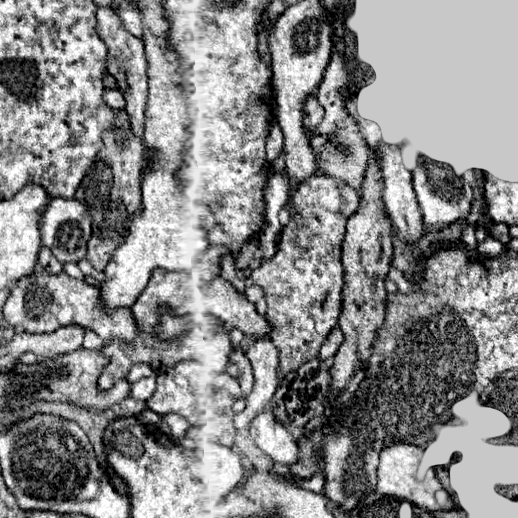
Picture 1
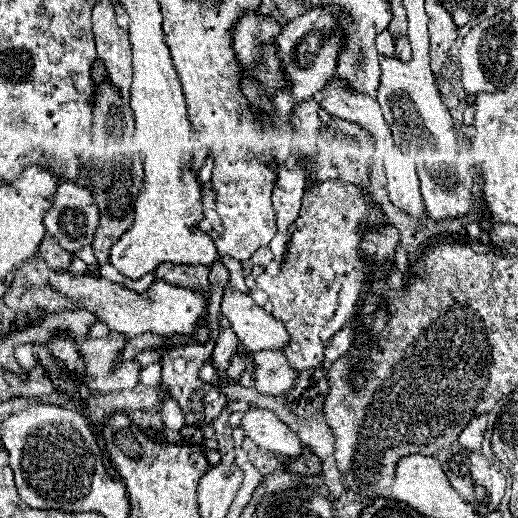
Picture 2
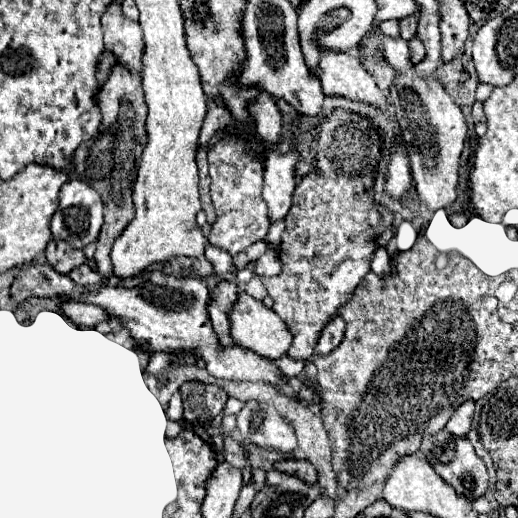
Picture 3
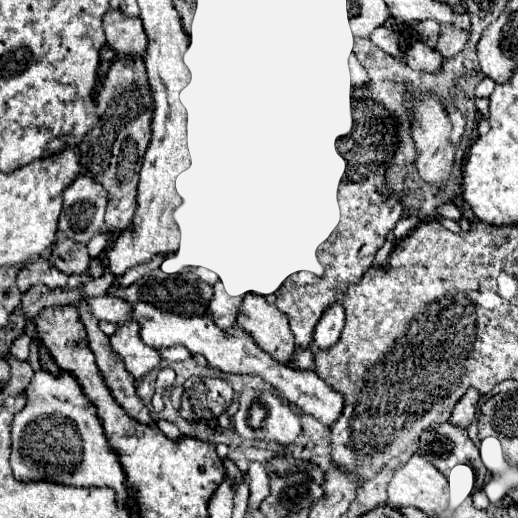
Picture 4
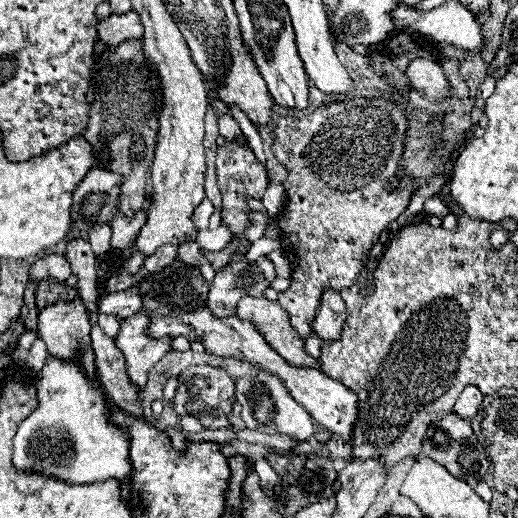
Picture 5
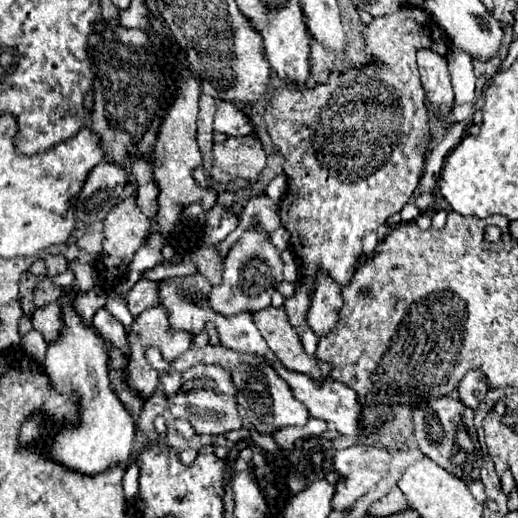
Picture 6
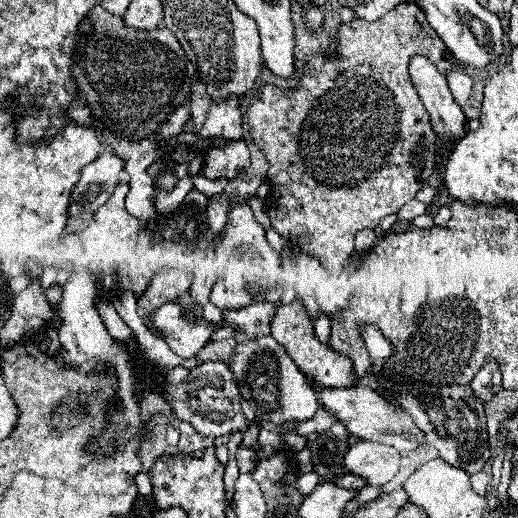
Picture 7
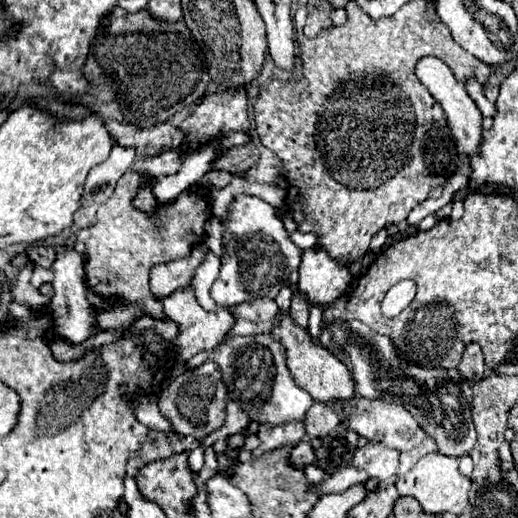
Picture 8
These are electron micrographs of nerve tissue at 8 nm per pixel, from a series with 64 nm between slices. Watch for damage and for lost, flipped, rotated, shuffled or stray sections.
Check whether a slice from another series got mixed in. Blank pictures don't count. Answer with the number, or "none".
none

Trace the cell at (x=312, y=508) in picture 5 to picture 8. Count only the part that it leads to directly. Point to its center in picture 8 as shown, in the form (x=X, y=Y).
(x=332, y=509)

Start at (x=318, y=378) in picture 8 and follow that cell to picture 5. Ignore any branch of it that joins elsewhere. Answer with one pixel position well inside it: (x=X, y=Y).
(x=272, y=321)

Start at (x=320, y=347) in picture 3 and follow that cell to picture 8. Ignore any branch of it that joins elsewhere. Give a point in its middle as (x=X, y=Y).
(x=325, y=284)

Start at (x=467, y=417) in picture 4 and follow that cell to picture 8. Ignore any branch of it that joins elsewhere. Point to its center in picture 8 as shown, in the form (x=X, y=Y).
(x=473, y=366)

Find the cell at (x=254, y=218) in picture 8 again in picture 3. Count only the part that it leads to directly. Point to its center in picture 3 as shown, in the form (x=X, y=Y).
(x=224, y=295)

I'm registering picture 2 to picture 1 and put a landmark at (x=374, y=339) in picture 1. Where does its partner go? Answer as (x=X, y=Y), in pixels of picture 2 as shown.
(x=383, y=348)

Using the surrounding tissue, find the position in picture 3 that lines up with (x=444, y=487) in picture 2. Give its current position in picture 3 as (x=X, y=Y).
(x=431, y=482)

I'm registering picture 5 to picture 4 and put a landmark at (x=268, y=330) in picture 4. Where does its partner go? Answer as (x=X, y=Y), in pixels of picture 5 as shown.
(x=268, y=327)

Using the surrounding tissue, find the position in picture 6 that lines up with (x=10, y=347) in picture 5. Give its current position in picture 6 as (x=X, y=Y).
(x=5, y=343)

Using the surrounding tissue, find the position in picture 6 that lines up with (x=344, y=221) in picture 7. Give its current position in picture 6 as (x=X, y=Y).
(x=351, y=218)

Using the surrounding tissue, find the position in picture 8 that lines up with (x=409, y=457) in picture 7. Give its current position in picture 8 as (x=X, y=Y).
(x=404, y=455)

